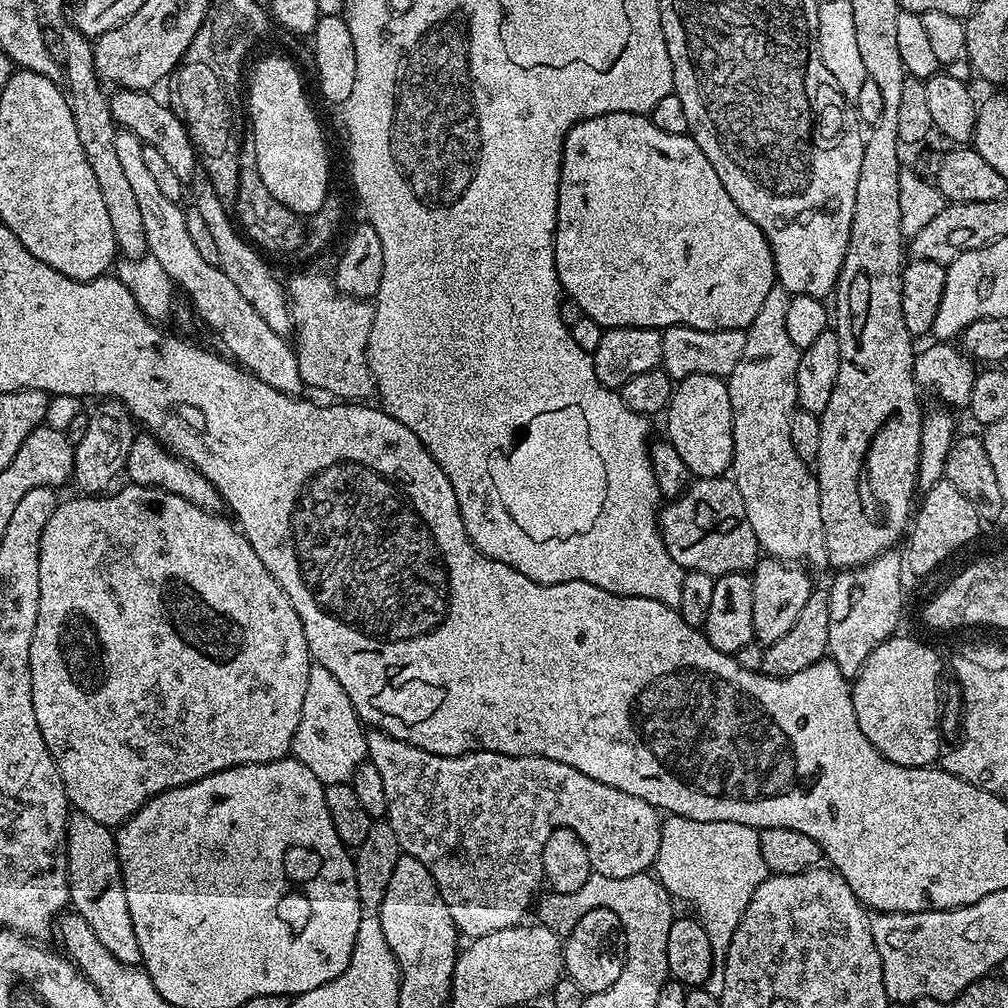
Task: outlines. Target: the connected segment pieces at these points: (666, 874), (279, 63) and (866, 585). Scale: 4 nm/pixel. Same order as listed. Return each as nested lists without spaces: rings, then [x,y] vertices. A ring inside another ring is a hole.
[[[669,815],[660,826],[660,845],[654,875],[669,897],[677,901],[685,900],[693,908],[691,911],[695,919],[706,930],[706,938],[710,938],[713,953],[723,954],[730,946],[730,938],[734,938],[734,930],[738,930],[738,922],[746,906],[750,906],[750,898],[754,898],[754,890],[762,886],[770,873],[766,862],[762,862],[760,834],[757,829],[738,822],[698,822],[685,816]]]
[[[268,56],[250,68],[250,79],[246,84],[246,112],[250,117],[250,139],[254,142],[254,154],[258,158],[258,174],[266,182],[266,190],[282,202],[297,216],[310,218],[323,206],[330,195],[328,188],[328,148],[324,145],[324,132],[308,105],[308,96],[304,93],[304,80],[300,72],[288,60],[280,56]]]
[[[889,550],[875,556],[857,568],[845,568],[835,573],[832,588],[827,589],[830,606],[830,638],[828,656],[838,666],[841,677],[854,678],[874,650],[874,646],[889,640],[897,631],[904,612],[904,588],[900,585],[902,556]]]

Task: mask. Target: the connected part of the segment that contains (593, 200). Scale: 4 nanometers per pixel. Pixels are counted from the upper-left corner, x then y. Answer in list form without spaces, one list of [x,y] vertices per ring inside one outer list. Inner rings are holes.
[[[611,112],[610,114],[602,114],[595,116],[589,120],[578,122],[568,131],[564,139],[564,153],[562,154],[562,162],[560,163],[560,185],[558,186],[558,214],[556,215],[556,237],[554,238],[554,258],[556,259],[556,269],[558,270],[558,278],[560,279],[560,287],[563,295],[568,296],[574,303],[580,307],[579,311],[583,315],[589,316],[594,322],[598,322],[601,328],[607,330],[610,328],[654,328],[663,330],[670,326],[690,326],[694,330],[734,330],[735,328],[747,329],[754,322],[754,314],[758,314],[758,309],[762,307],[762,301],[766,298],[766,294],[770,294],[770,290],[777,287],[776,267],[774,266],[774,258],[772,251],[768,245],[768,239],[762,234],[762,230],[758,226],[754,226],[754,222],[750,222],[750,218],[746,218],[746,214],[742,214],[742,210],[738,210],[738,206],[734,206],[734,198],[730,198],[730,194],[726,194],[726,186],[722,186],[722,178],[718,178],[718,170],[714,170],[714,166],[710,166],[710,158],[706,158],[706,154],[702,154],[702,150],[692,141],[691,135],[685,134],[666,134],[666,130],[658,130],[658,126],[654,126],[651,119],[647,115],[639,112]]]

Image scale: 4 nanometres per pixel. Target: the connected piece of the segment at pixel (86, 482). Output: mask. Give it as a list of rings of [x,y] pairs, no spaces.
[[[108,398],[101,401],[101,404],[93,413],[90,412],[88,417],[88,426],[85,437],[82,442],[75,447],[75,464],[72,467],[72,482],[77,485],[81,493],[85,495],[99,495],[105,493],[112,480],[127,467],[130,446],[136,437],[136,424],[128,412],[128,408],[115,398]]]

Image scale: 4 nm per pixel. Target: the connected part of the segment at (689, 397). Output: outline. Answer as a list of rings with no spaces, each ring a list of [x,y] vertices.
[[[694,374],[679,381],[672,389],[672,400],[668,403],[668,432],[666,439],[678,450],[682,462],[686,462],[689,473],[693,477],[723,476],[731,469],[732,451],[734,450],[734,434],[732,433],[732,407],[728,385],[719,376],[710,374]]]

